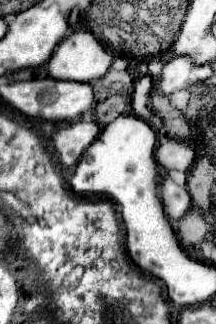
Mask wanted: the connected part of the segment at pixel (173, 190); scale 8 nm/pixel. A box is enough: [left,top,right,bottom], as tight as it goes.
[161,178,191,222]

